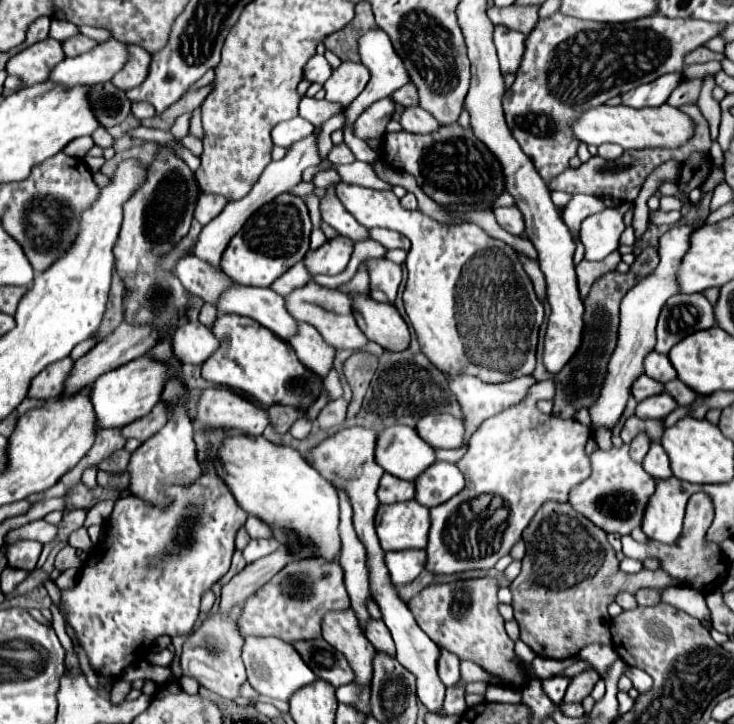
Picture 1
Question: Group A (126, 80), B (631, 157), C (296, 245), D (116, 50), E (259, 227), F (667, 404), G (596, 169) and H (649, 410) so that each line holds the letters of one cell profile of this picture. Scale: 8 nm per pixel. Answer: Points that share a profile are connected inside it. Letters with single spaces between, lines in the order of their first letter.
A
B G
C E
D
F H

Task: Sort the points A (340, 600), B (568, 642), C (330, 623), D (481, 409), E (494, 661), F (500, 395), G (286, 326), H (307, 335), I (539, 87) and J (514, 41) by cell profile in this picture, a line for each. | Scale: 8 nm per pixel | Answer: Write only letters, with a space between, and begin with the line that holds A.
A
B
C
D F
E
G
H
I
J

